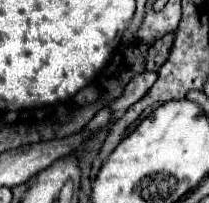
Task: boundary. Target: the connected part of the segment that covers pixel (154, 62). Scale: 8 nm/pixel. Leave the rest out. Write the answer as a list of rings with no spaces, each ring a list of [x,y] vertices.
[[[165,33],[161,35],[147,51],[147,57],[145,57],[145,69],[147,71],[157,71],[169,57],[169,49],[171,49],[171,43],[173,43],[173,33]]]

